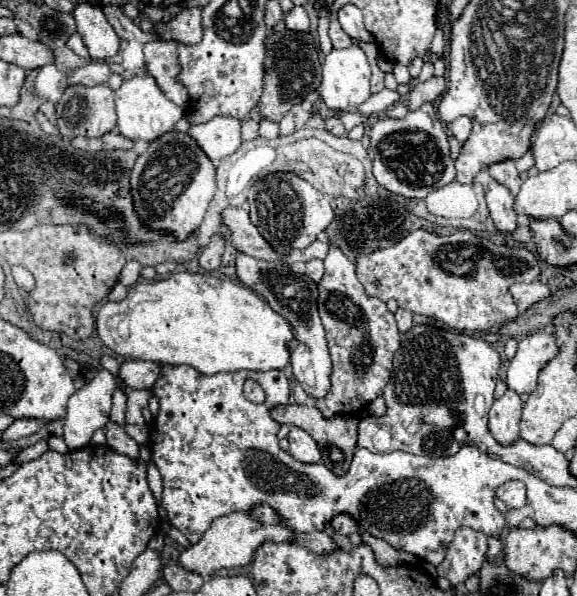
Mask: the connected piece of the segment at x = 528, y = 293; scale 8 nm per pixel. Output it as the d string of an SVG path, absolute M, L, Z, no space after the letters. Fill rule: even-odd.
M543 282L513 284L509 290L517 302L519 312L525 312L529 306L537 304L537 300L545 300L545 296L549 296L549 288Z

